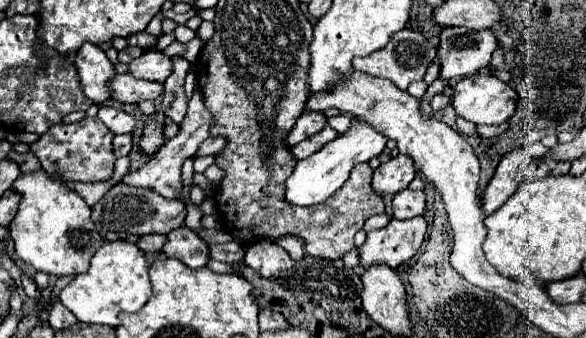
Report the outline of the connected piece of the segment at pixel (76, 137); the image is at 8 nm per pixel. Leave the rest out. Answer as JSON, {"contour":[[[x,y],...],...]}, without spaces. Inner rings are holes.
{"contour":[[[83,118],[75,124],[55,124],[45,132],[37,142],[31,144],[31,152],[39,158],[41,166],[49,176],[57,180],[79,180],[79,182],[101,182],[113,176],[115,152],[113,152],[115,134],[97,118]]]}

